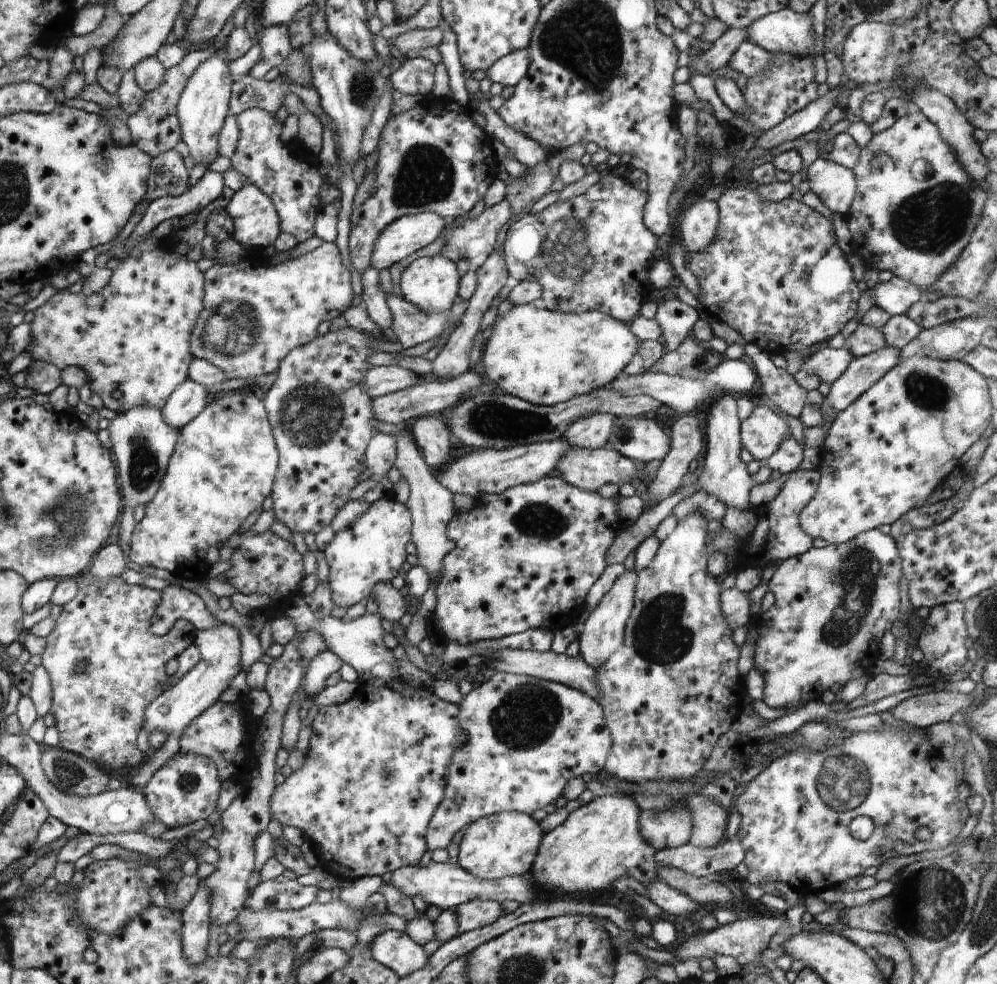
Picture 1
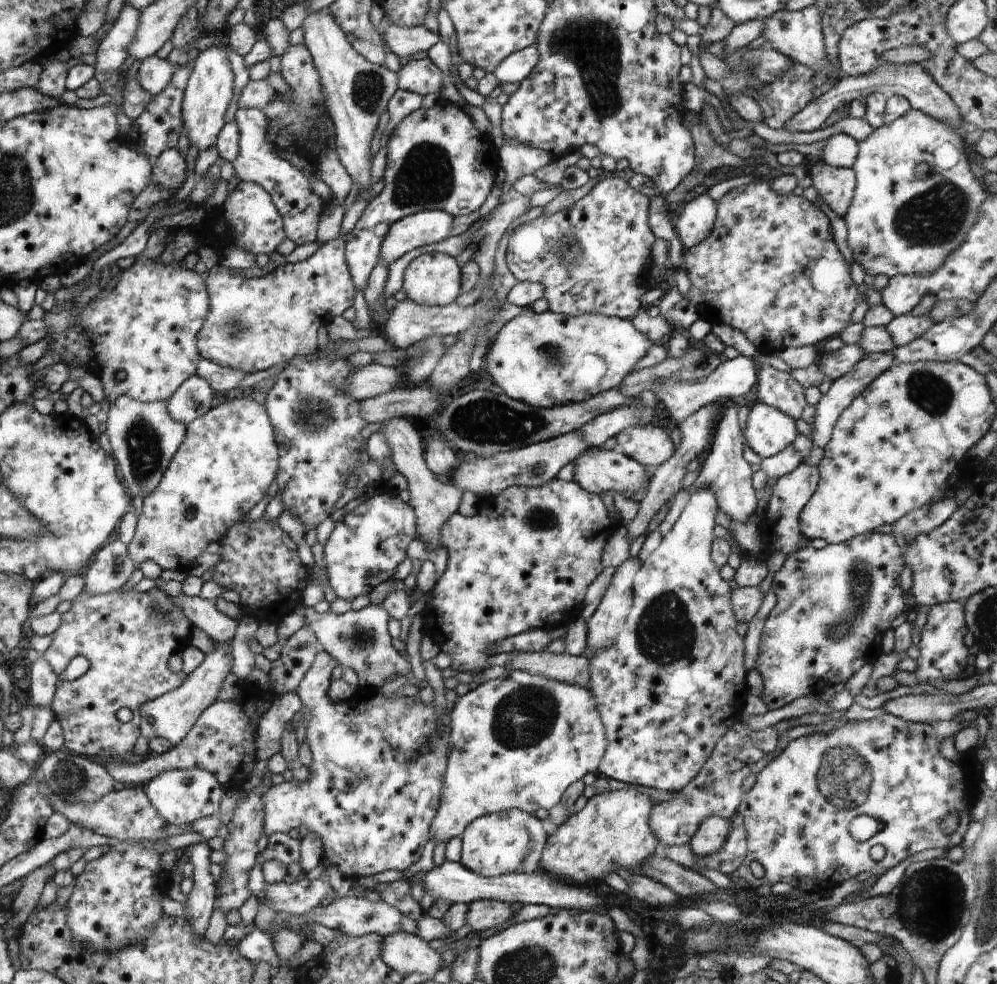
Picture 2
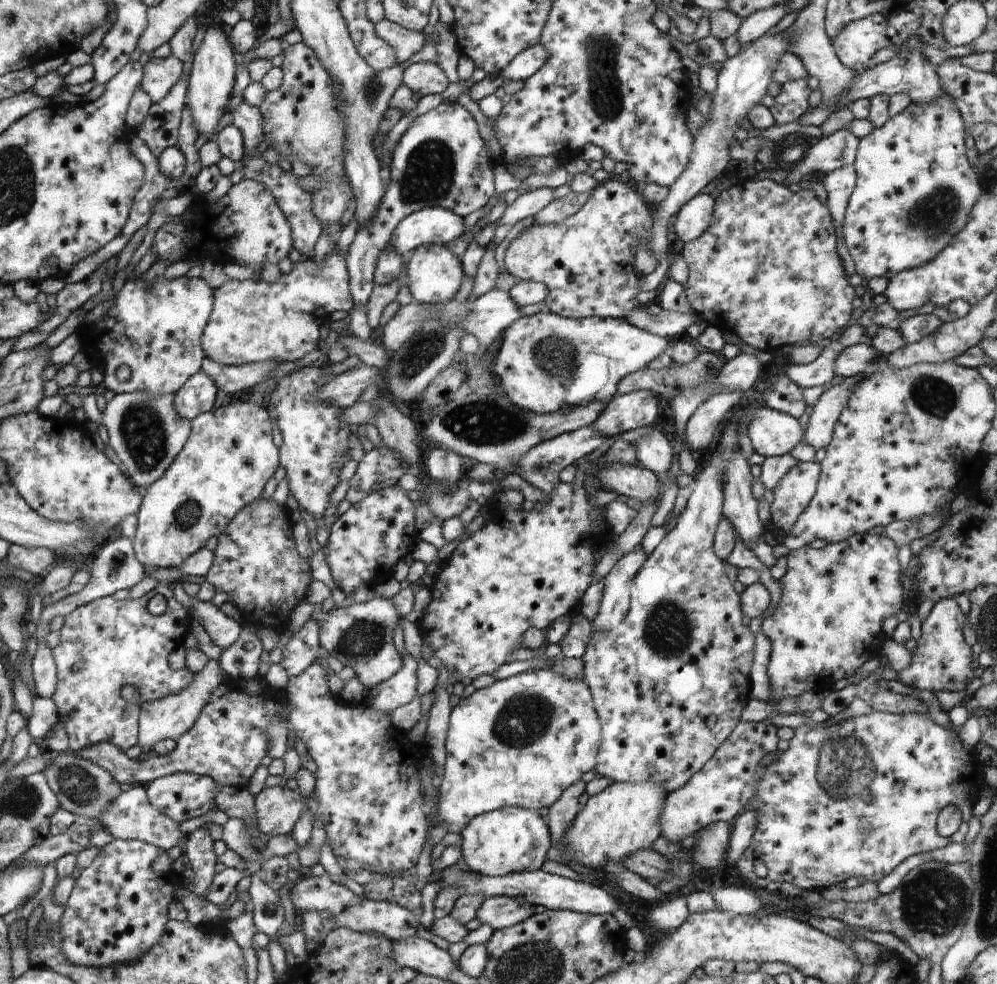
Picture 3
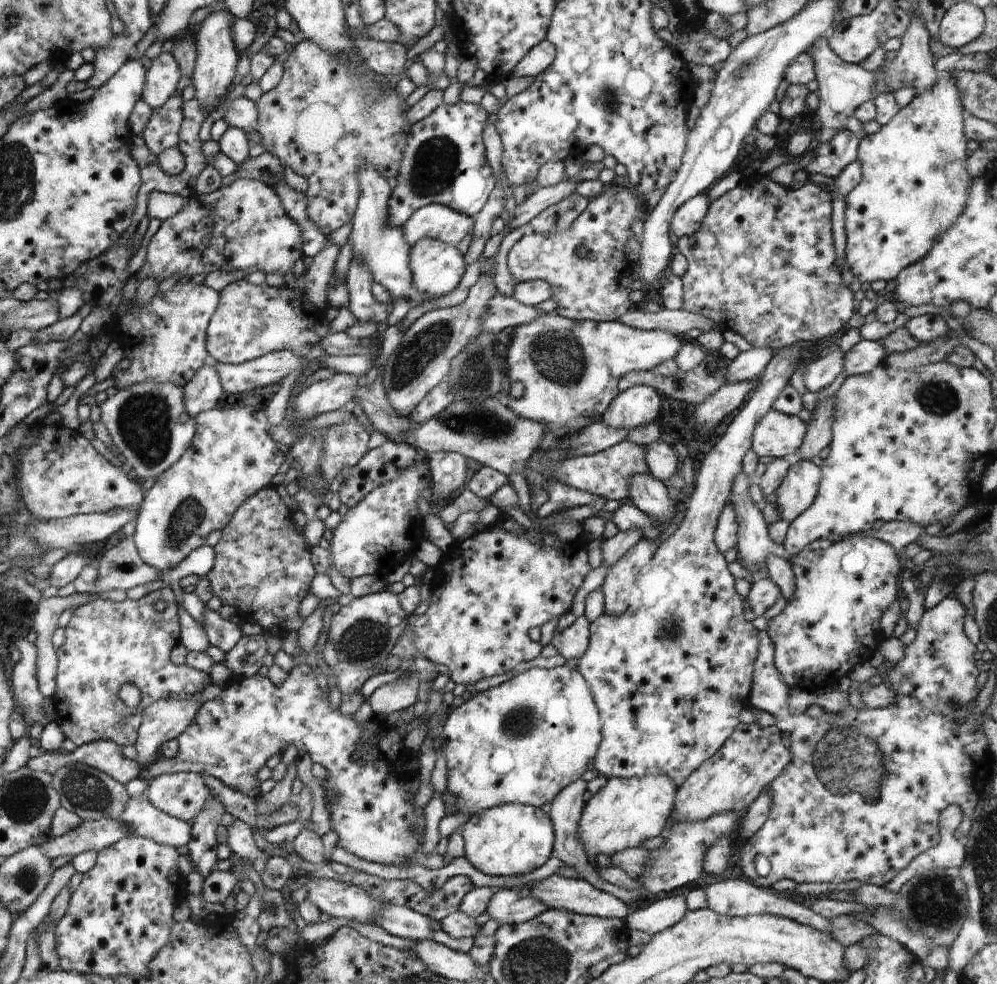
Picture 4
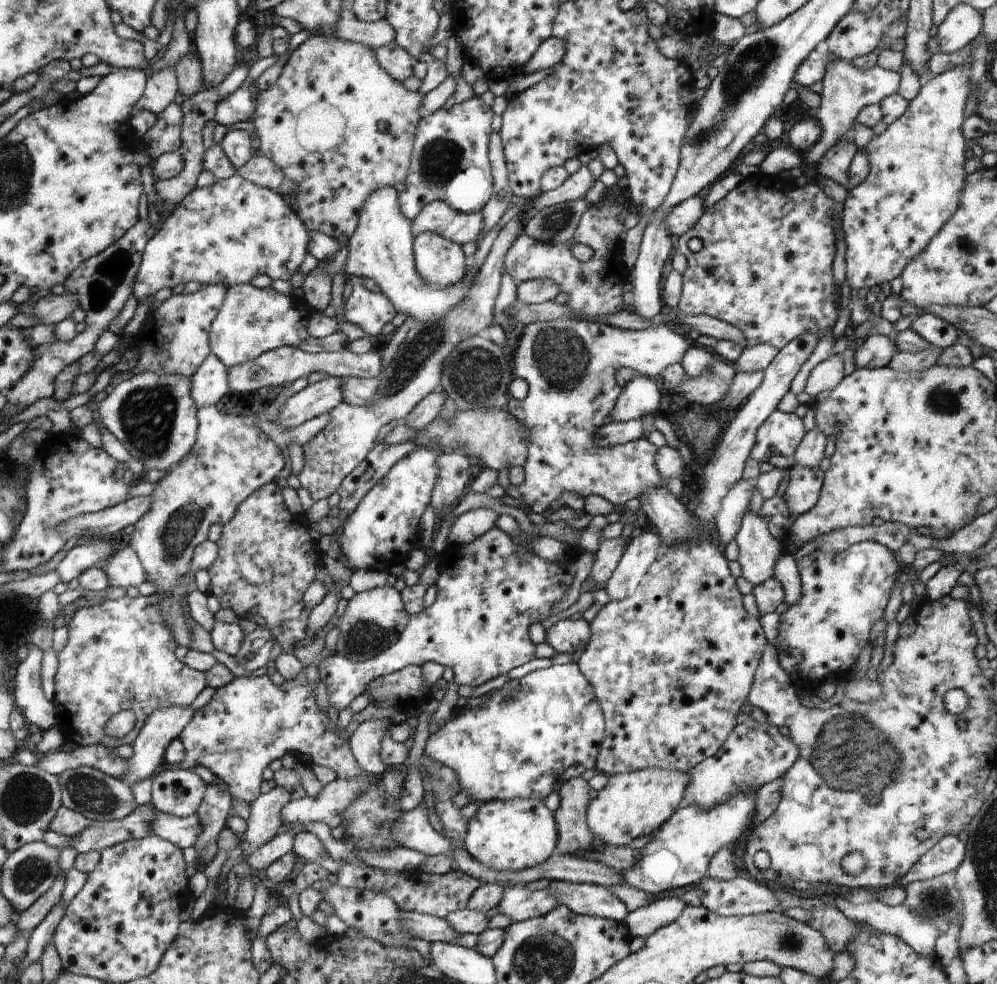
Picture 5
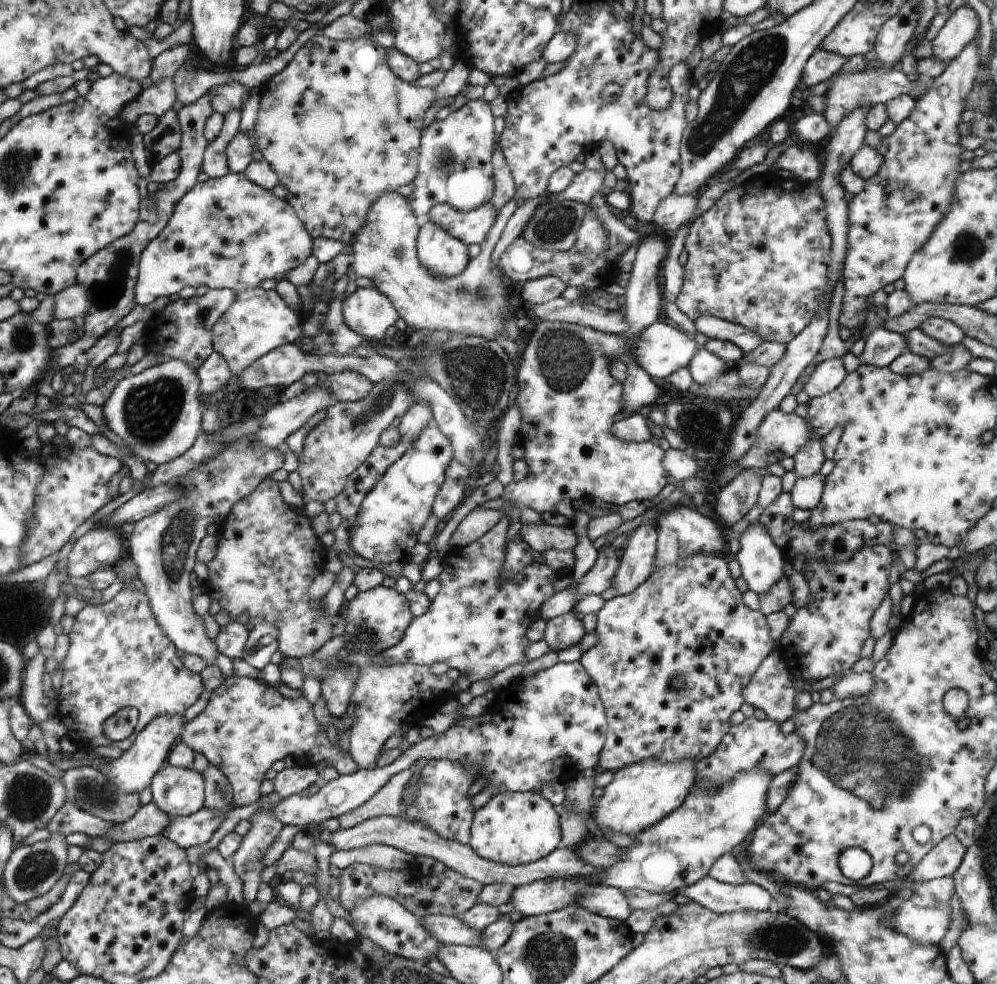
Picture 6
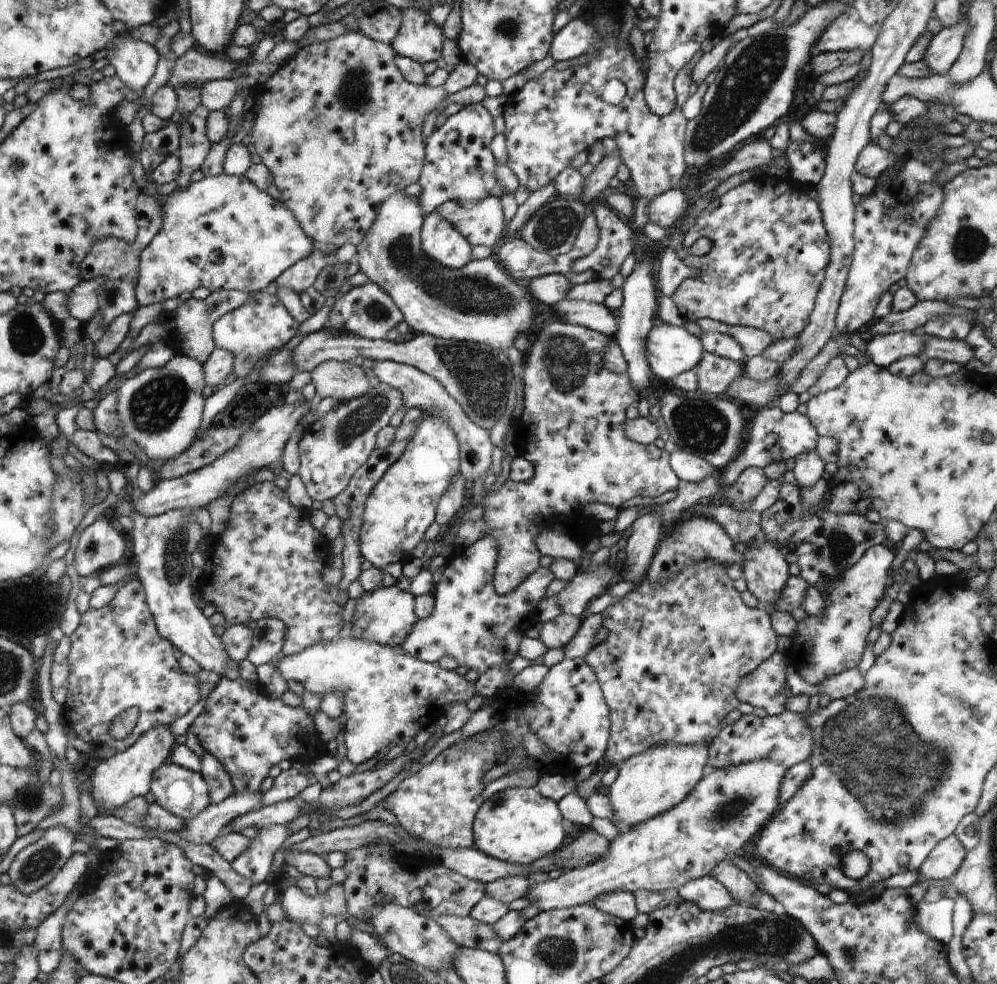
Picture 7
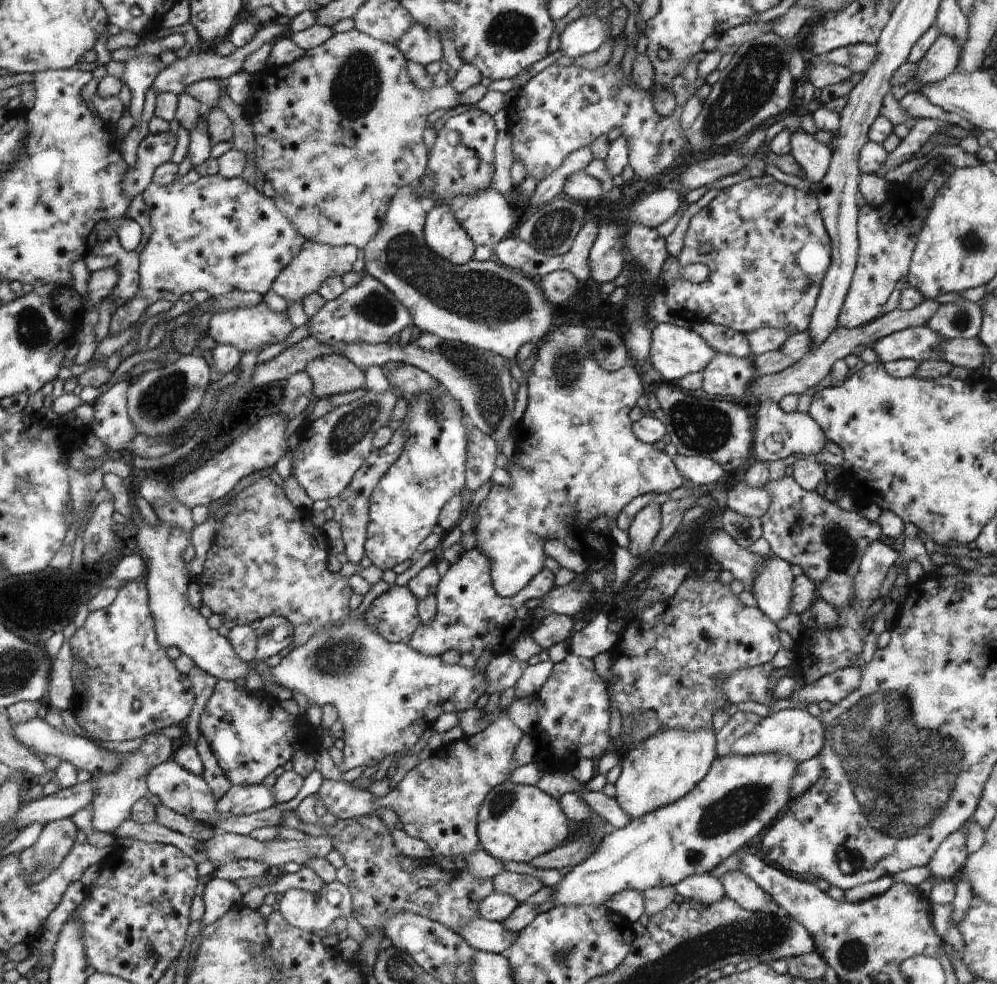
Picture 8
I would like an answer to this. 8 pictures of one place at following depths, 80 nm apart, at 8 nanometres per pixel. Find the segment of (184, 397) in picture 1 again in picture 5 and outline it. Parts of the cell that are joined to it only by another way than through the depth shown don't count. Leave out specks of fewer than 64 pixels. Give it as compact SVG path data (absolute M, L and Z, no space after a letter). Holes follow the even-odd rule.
M213 354L208 356L200 370L196 371L190 379L192 397L198 409L218 404L218 400L230 392L228 368Z

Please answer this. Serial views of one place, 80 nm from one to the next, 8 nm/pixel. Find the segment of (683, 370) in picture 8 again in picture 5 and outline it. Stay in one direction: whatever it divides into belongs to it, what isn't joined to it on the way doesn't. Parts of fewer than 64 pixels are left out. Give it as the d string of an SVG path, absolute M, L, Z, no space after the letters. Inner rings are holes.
M557 318L549 321L536 321L535 323L527 324L523 328L521 338L518 341L518 346L513 349L511 355L511 360L513 362L513 375L517 378L522 378L528 383L529 391L523 400L515 400L510 397L507 400L507 411L514 415L527 429L530 429L529 443L527 446L527 462L523 466L525 470L525 481L520 486L513 486L506 491L506 494L512 496L512 498L517 498L521 502L525 502L530 506L529 508L537 513L542 513L544 510L550 508L554 502L557 502L561 498L563 492L573 492L580 495L582 498L586 498L590 494L596 494L596 496L602 496L606 498L613 505L619 505L624 507L624 504L632 498L638 498L640 495L644 495L650 487L657 487L658 485L665 485L664 480L662 480L659 472L657 471L655 465L655 456L657 453L657 448L645 439L642 438L630 441L621 445L608 445L604 446L600 444L600 428L604 426L608 414L612 414L613 408L617 404L618 398L621 396L621 390L623 389L621 385L617 383L615 379L615 374L618 369L621 368L632 368L632 370L638 370L644 377L648 376L658 376L664 372L666 367L673 365L674 363L680 363L682 357L685 355L686 350L688 350L688 342L686 342L686 336L672 332L670 328L665 325L658 325L657 327L645 328L641 331L631 331L626 329L621 329L615 326L607 325L600 320L586 320L586 319L567 319L567 318Z

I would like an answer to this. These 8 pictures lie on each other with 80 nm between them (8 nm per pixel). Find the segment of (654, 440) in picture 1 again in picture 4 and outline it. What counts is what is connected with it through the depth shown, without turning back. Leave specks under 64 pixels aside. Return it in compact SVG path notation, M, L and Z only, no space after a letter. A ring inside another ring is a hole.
M660 438L646 447L645 461L649 472L664 483L680 466L681 458L673 446Z

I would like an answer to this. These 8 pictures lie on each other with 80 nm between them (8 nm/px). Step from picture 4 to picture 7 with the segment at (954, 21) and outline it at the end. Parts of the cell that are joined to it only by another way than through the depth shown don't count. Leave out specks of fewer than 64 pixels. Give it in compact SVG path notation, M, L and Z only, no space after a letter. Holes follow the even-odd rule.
M966 14L955 25L944 27L931 38L923 60L933 74L946 75L947 70L962 52L965 36L970 32Z

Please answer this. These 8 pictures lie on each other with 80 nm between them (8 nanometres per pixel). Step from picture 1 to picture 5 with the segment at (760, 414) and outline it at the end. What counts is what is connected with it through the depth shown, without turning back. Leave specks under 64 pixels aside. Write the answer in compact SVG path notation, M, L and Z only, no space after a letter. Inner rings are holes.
M777 408L758 428L751 457L768 462L771 456L792 456L806 433L800 417Z

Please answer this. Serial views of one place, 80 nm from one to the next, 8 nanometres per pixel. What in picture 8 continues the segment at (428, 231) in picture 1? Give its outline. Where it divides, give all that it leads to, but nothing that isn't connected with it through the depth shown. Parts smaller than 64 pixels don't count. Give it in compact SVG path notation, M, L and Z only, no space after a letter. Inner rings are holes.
M492 188L480 191L476 195L460 195L448 200L450 210L457 217L459 223L472 237L474 244L496 246L508 234L513 224L518 222L518 213L515 213L502 193Z

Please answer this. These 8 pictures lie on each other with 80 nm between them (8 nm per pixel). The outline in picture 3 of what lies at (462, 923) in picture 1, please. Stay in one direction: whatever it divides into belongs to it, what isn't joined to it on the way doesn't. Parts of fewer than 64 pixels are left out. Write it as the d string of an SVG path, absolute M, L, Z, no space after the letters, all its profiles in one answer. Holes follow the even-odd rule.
M505 896L485 898L476 909L481 924L488 924L494 931L521 923L534 914L532 907L524 907L519 900Z

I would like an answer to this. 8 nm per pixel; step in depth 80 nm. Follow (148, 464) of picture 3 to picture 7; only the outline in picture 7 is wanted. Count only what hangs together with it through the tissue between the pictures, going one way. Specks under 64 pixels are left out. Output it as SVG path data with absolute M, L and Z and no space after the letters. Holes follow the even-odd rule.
M180 353L175 354L166 364L164 364L164 366L161 366L160 368L146 369L128 377L124 381L124 384L122 384L120 388L117 388L117 392L120 393L120 398L118 398L117 416L120 417L121 427L125 430L124 436L130 441L134 441L137 446L144 451L144 454L150 458L150 460L168 460L173 459L174 456L178 456L178 454L182 454L199 435L199 428L202 424L203 408L206 400L202 395L202 389L205 385L206 380L204 365L196 359L187 357L186 355Z

